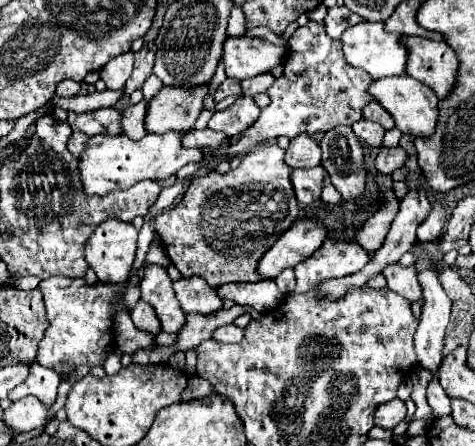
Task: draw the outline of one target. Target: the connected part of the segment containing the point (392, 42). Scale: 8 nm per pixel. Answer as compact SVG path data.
M362 22L352 28L348 28L342 34L342 46L346 54L346 62L366 70L374 80L386 78L386 76L400 76L406 74L406 62L408 62L408 50L402 42L400 34L388 34L384 30L384 22Z

